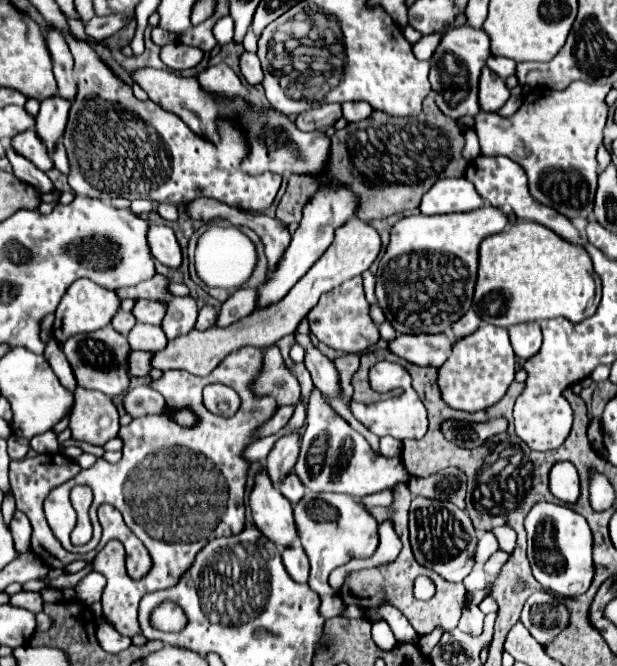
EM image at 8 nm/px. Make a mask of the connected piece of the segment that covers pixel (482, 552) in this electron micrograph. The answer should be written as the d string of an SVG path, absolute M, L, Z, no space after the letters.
M490 532L482 534L478 540L478 546L476 546L476 562L486 562L490 558L490 554L496 550L498 550L496 538Z

